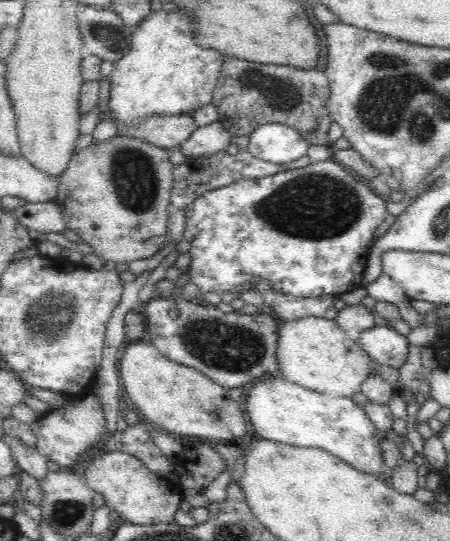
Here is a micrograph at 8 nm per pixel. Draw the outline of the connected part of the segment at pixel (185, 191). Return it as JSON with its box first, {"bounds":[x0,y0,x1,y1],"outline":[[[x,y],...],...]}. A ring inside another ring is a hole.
{"bounds":[169,149,280,210],"outline":[[[220,149],[207,156],[186,157],[181,164],[171,165],[172,189],[169,206],[176,207],[176,210],[184,210],[186,206],[208,191],[231,185],[239,179],[259,178],[276,173],[280,169],[278,165],[258,159],[246,150],[240,150],[232,155],[225,149]]]}

